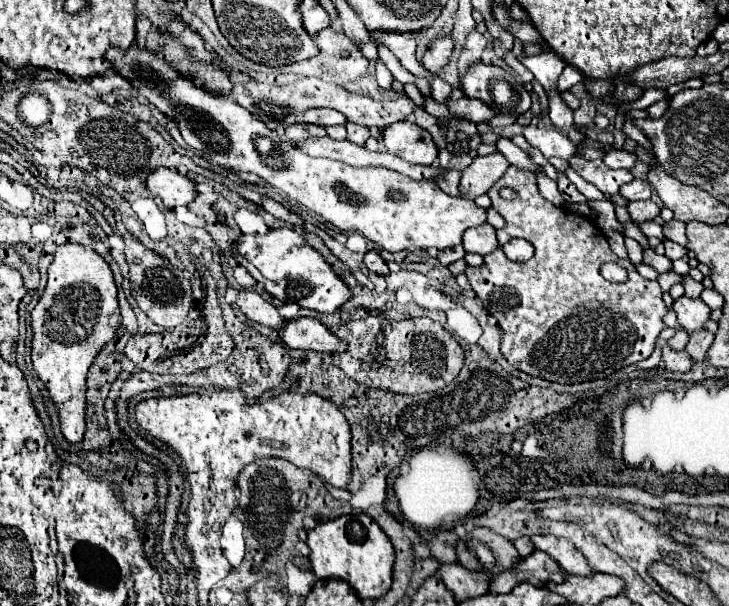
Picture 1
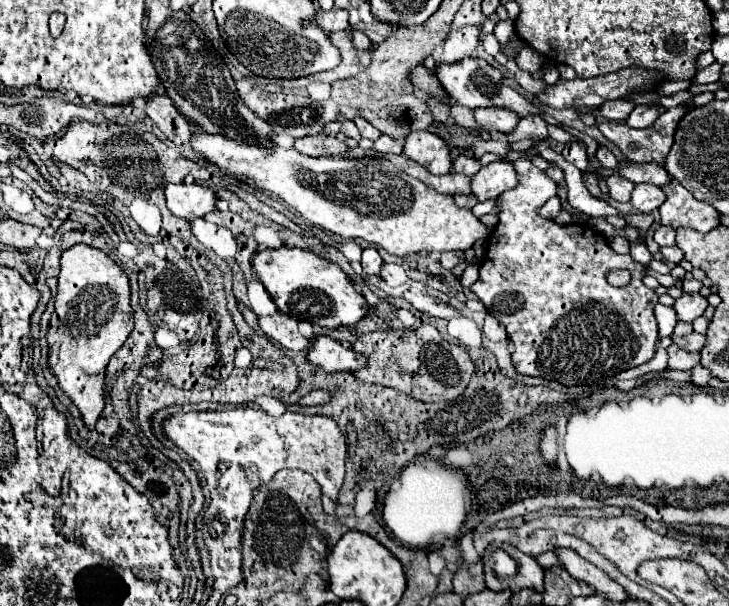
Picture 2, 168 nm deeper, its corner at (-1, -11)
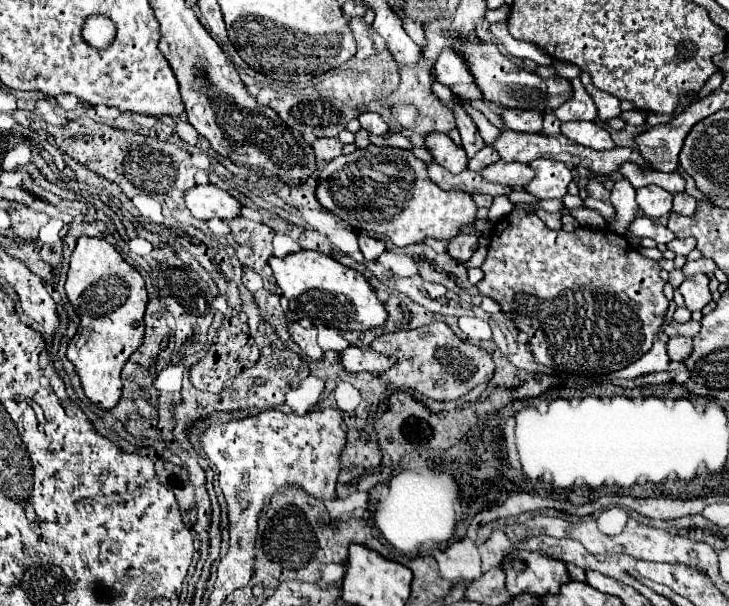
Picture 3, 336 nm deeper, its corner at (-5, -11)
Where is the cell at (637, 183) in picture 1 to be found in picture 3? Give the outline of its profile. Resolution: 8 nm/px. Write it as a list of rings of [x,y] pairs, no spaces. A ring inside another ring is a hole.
[[[647,185],[647,187],[637,189],[637,203],[639,203],[641,211],[651,219],[669,215],[671,201],[673,201],[673,195],[657,185]]]

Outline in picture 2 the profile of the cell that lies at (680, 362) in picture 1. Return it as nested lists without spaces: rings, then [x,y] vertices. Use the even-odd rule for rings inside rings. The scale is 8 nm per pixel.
[[[675,343],[667,349],[669,353],[669,369],[679,369],[679,371],[691,371],[699,363],[699,355],[693,355],[689,351],[681,351]]]

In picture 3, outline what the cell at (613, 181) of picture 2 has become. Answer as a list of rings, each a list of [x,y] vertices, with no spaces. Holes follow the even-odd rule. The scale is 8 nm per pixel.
[[[627,179],[617,181],[609,193],[609,201],[615,209],[611,229],[617,235],[625,235],[627,227],[633,223],[633,219],[637,217],[637,211],[639,211],[639,205],[635,201],[635,189],[631,187],[631,183]]]

